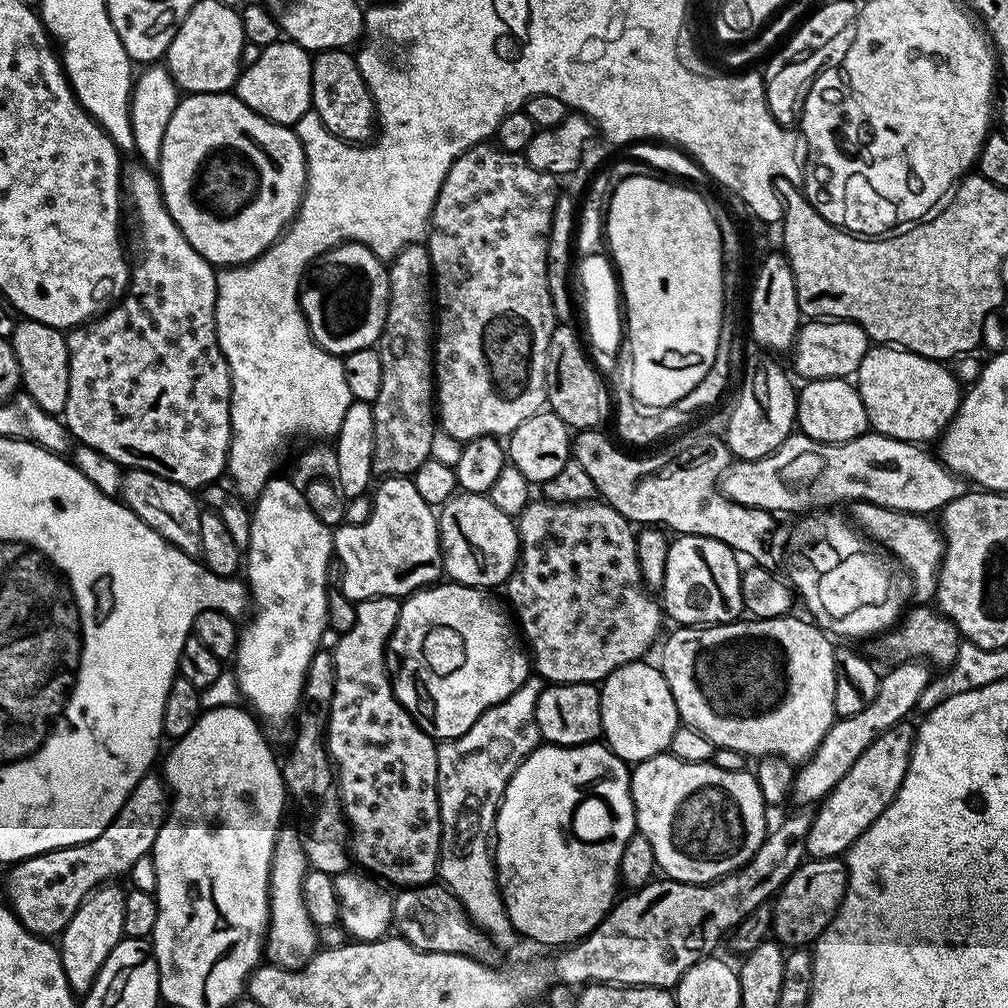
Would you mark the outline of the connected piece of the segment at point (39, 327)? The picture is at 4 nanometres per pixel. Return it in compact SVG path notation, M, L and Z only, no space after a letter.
M21 319L12 331L10 343L20 367L20 383L23 391L42 410L63 413L66 394L70 390L70 366L68 365L68 341L65 333L54 326L46 326L37 320Z

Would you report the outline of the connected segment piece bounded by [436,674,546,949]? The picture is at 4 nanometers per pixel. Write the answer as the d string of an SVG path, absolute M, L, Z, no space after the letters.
M529 675L528 681L514 690L510 698L482 713L466 734L456 740L445 740L436 749L440 795L438 876L460 901L472 923L497 949L510 947L518 940L518 933L512 927L500 896L500 883L496 881L493 844L496 811L510 778L541 743L536 707L545 686L541 676Z

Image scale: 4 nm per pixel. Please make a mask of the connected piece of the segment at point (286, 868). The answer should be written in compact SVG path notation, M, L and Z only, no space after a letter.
M288 826L281 827L276 834L276 845L270 866L268 883L268 935L266 937L266 956L271 963L280 968L303 968L318 951L317 929L306 910L302 894L304 877L308 875L308 856L304 853L301 833Z

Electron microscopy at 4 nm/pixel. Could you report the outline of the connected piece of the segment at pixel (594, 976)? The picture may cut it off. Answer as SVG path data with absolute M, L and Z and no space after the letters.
M796 810L793 816L788 816L780 825L773 827L771 831L765 835L762 846L758 846L758 850L754 854L754 858L750 858L750 862L746 862L742 865L737 872L731 872L729 876L724 876L720 880L713 880L711 884L683 884L677 880L669 880L667 878L653 879L644 888L637 888L628 897L617 899L613 904L612 909L609 910L607 916L600 925L595 928L591 934L585 936L582 940L577 940L571 946L565 947L556 956L556 961L552 964L552 972L556 975L555 979L561 984L567 984L569 986L587 986L593 982L597 984L619 984L621 986L635 986L638 988L662 988L665 990L675 989L676 983L682 978L682 974L686 974L686 970L690 970L690 966L694 966L705 958L711 957L712 952L716 948L716 943L723 941L725 937L731 933L732 929L736 925L741 924L745 918L750 914L750 910L754 910L758 906L768 904L769 901L775 897L776 893L780 891L780 888L785 884L789 878L794 874L794 870L798 870L800 865L804 863L806 859L806 853L808 847L806 846L806 838L808 837L808 831L812 825L813 813L808 810Z

